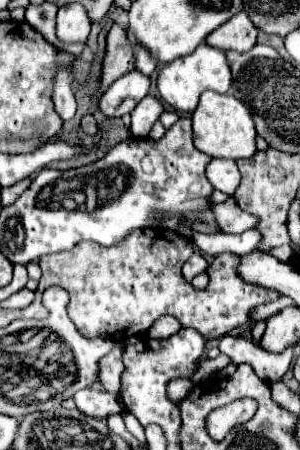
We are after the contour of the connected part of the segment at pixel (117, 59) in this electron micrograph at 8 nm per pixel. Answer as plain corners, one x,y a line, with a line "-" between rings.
113,25
107,33
107,47
101,67
101,79
99,79
99,93
103,93
113,81
117,81
121,75
133,71
133,49
127,41
127,33
123,27

